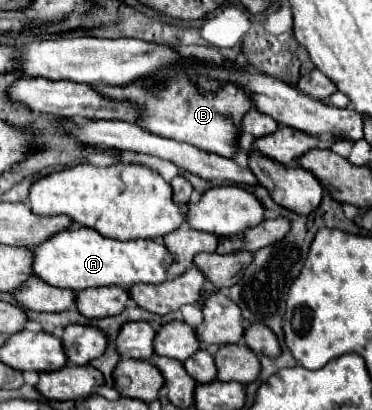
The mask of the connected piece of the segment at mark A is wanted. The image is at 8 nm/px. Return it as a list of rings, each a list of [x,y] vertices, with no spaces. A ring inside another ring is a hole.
[[[72,226],[56,236],[48,238],[44,244],[34,246],[34,274],[46,284],[58,288],[80,288],[92,286],[122,286],[130,288],[132,284],[160,284],[168,278],[168,266],[172,264],[172,254],[164,244],[154,240],[112,240],[100,236],[94,228]]]

